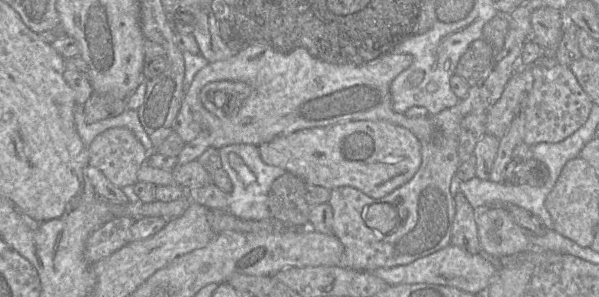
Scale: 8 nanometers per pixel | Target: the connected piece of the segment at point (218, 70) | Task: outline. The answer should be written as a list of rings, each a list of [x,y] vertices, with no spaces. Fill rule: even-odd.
[[[251,46],[248,47],[240,52],[234,53],[234,55],[223,61],[217,61],[213,63],[208,63],[204,68],[196,73],[192,83],[187,87],[183,100],[189,105],[193,119],[200,125],[200,127],[207,131],[210,137],[210,145],[211,147],[219,150],[220,148],[232,144],[250,144],[254,146],[260,146],[261,144],[268,143],[275,138],[287,136],[291,133],[297,132],[299,130],[308,129],[308,128],[316,128],[316,127],[325,127],[333,124],[343,123],[346,121],[362,121],[362,120],[369,120],[369,121],[388,121],[393,124],[399,125],[410,130],[420,142],[422,141],[431,141],[435,137],[437,137],[437,128],[434,126],[431,120],[431,116],[422,116],[422,117],[414,117],[408,118],[405,114],[399,114],[395,112],[392,108],[392,96],[390,92],[390,86],[392,81],[404,70],[409,68],[413,62],[413,57],[410,54],[391,54],[386,53],[374,59],[365,65],[362,66],[352,66],[352,65],[335,65],[329,64],[323,61],[320,61],[309,54],[309,52],[304,48],[297,48],[290,53],[280,53],[275,51],[274,49],[268,46]],[[215,81],[238,81],[244,82],[249,87],[249,95],[244,101],[239,101],[237,106],[232,108],[227,113],[224,118],[219,118],[214,114],[207,111],[204,106],[202,105],[200,99],[200,92],[202,88],[212,82]]]

